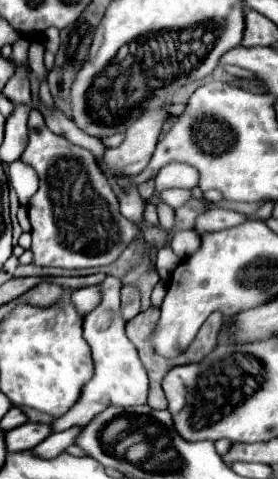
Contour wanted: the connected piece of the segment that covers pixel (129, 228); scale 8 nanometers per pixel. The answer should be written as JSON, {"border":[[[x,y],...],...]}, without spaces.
{"border":[[[32,109],[28,119],[28,137],[30,141],[22,153],[22,161],[32,165],[40,177],[40,189],[28,203],[32,221],[32,263],[38,267],[62,269],[114,263],[132,239],[142,233],[142,227],[120,213],[116,195],[90,151],[54,135],[36,109]]]}

